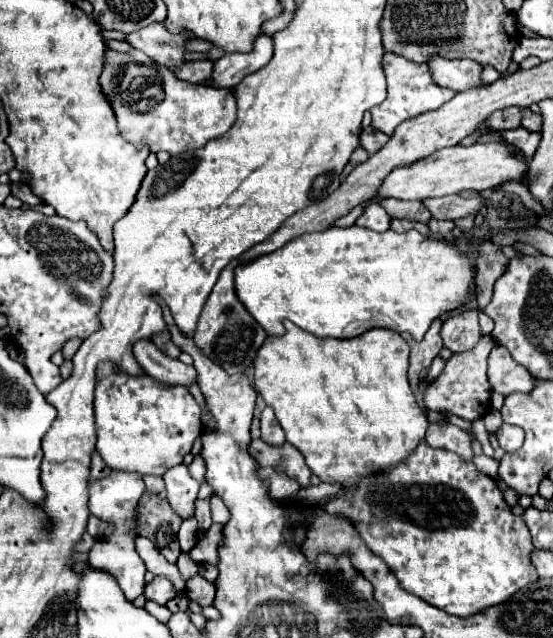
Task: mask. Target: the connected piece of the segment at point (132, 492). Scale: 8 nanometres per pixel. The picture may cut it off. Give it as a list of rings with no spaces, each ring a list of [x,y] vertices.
[[[111,471],[111,475],[103,479],[89,479],[89,511],[95,517],[101,517],[103,521],[113,525],[113,533],[109,537],[97,539],[95,545],[89,551],[89,565],[99,567],[109,571],[121,585],[125,597],[133,601],[145,591],[145,573],[147,567],[143,559],[139,557],[135,549],[135,539],[137,539],[137,503],[145,491],[143,477],[133,475],[133,473],[121,473],[121,471]]]

